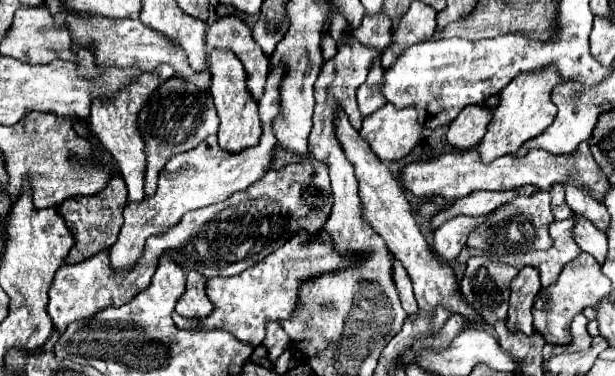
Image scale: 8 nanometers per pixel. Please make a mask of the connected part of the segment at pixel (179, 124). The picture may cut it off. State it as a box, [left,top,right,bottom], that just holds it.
[140,78,218,196]

